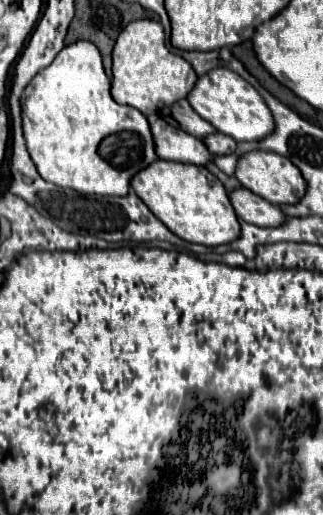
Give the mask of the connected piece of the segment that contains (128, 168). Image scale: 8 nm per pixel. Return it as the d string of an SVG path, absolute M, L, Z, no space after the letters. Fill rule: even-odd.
M91 41L67 45L51 65L29 81L21 95L21 121L27 151L41 177L79 193L127 195L129 179L155 161L147 119L111 97L101 53ZM103 139L105 153L99 153Z

